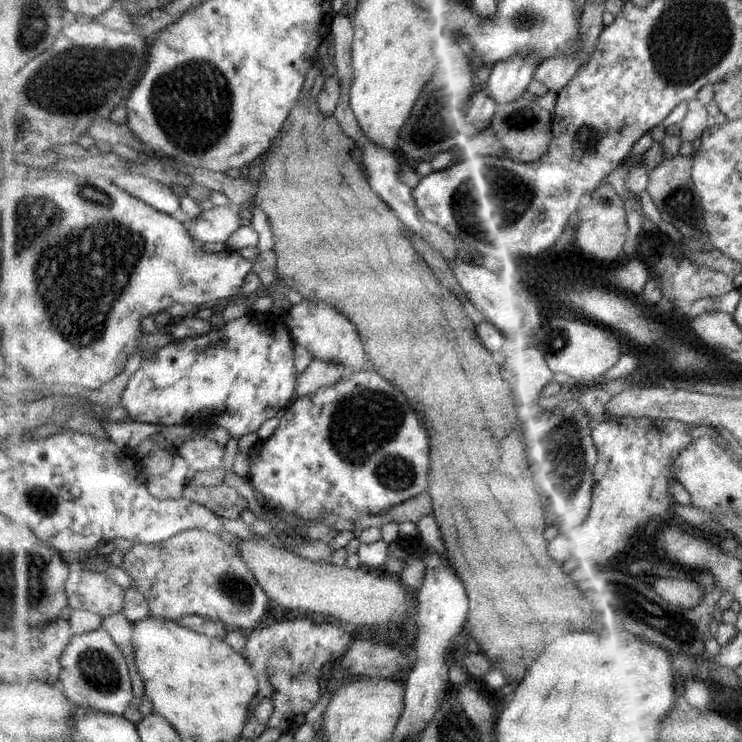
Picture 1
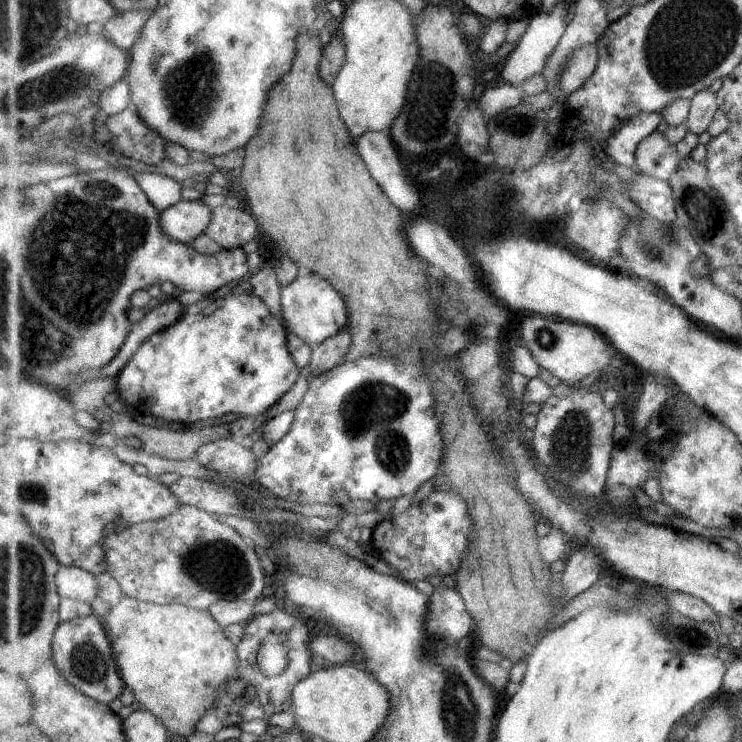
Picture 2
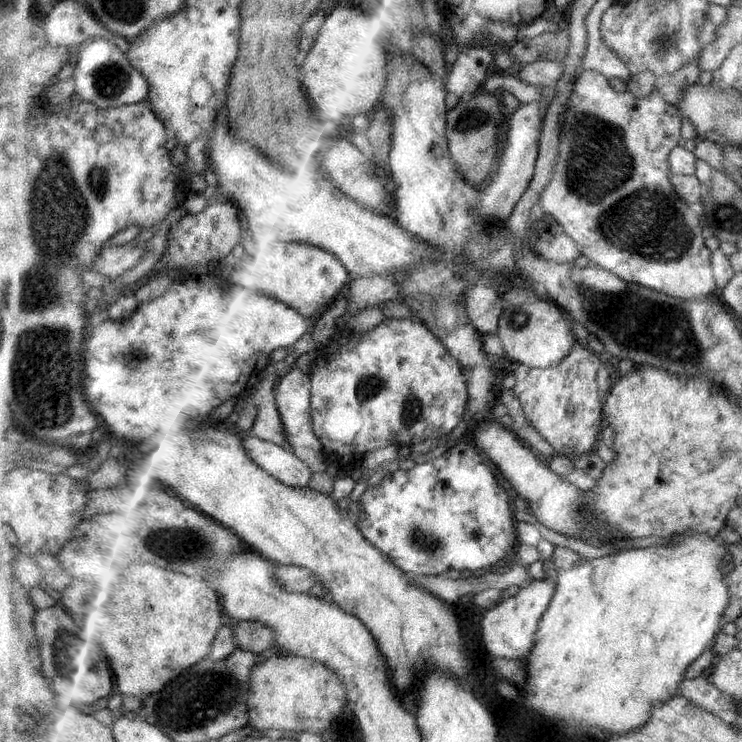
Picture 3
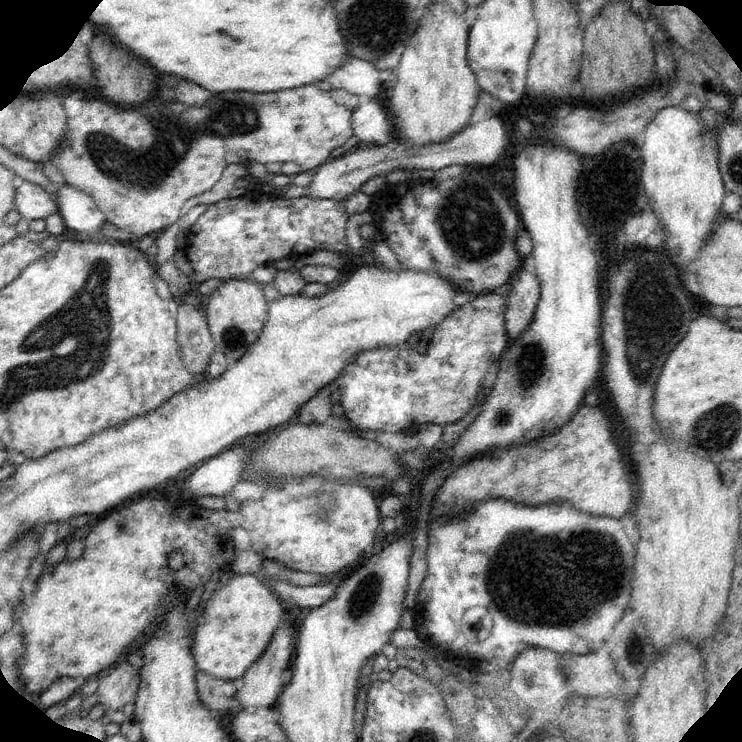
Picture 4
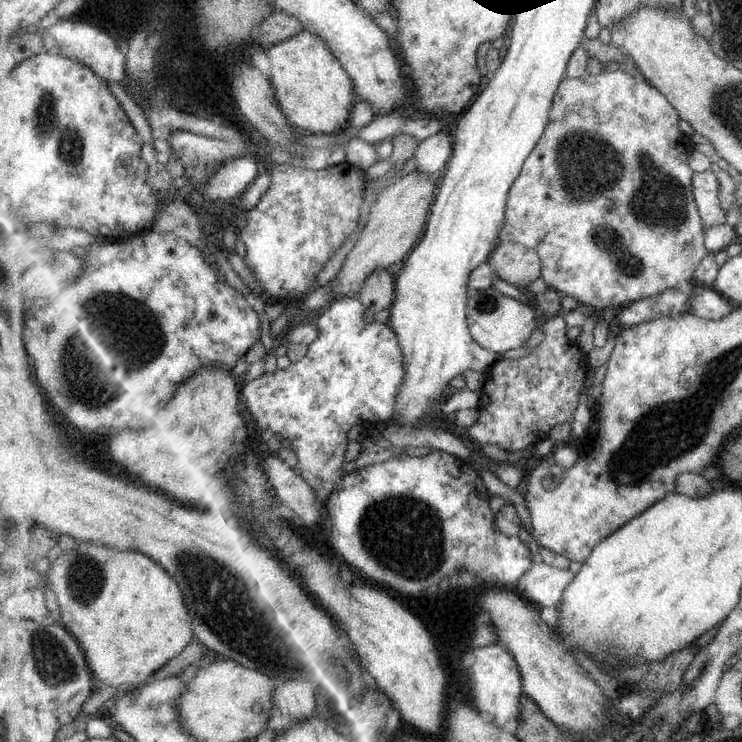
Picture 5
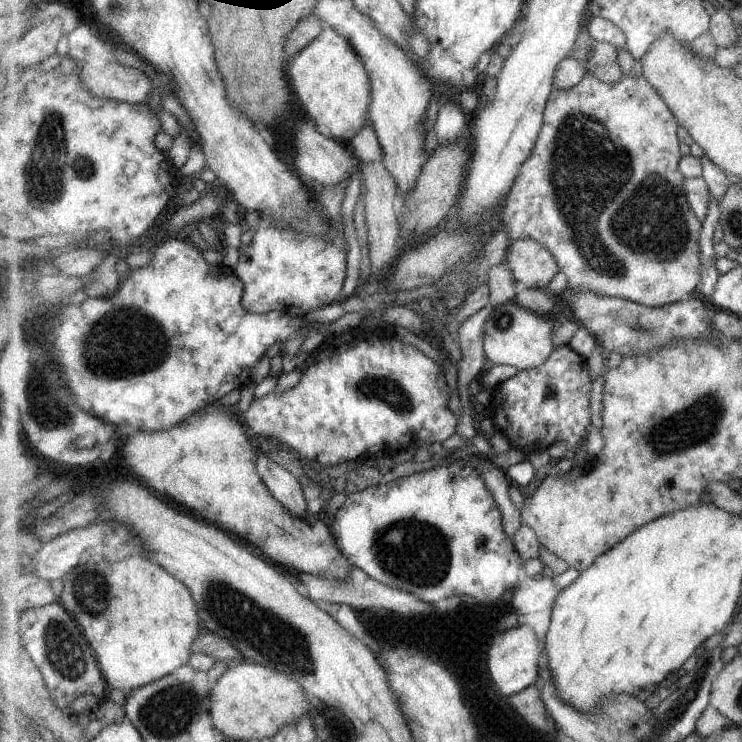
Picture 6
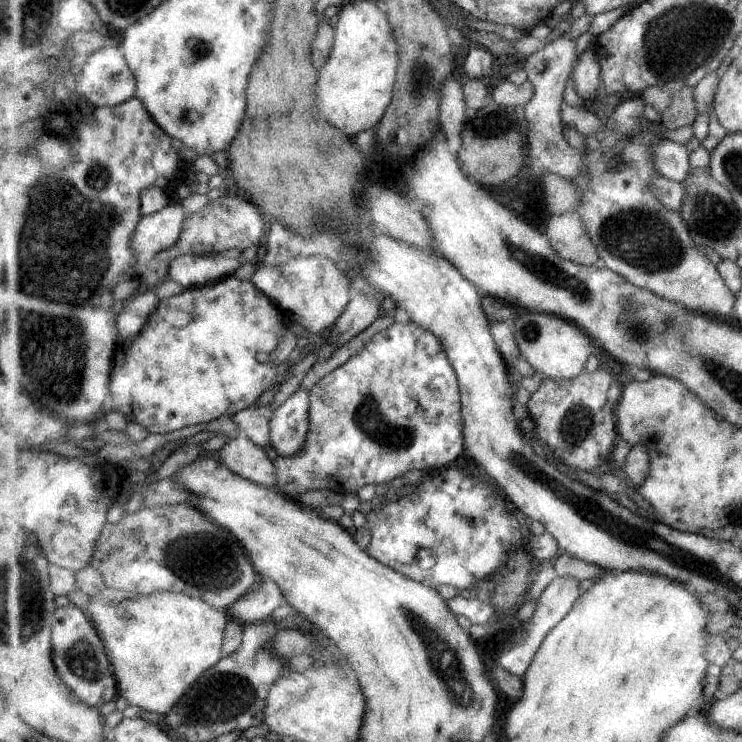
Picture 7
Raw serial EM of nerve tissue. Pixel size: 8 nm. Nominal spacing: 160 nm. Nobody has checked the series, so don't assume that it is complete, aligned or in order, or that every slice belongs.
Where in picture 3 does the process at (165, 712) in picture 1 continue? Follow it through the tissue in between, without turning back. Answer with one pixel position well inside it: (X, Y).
(152, 624)

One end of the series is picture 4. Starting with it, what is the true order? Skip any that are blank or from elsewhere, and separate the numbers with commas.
4, 5, 6, 3, 7, 2, 1

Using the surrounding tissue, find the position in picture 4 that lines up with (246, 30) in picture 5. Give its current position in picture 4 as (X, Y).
(238, 695)

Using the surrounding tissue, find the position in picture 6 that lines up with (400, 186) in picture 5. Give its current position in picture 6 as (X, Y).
(405, 186)

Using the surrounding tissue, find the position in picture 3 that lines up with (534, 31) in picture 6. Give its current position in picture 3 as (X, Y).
(533, 20)

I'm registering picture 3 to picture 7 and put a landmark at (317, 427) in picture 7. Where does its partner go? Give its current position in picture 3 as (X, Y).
(322, 418)

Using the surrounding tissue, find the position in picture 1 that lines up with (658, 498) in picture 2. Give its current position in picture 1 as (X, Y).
(655, 480)

